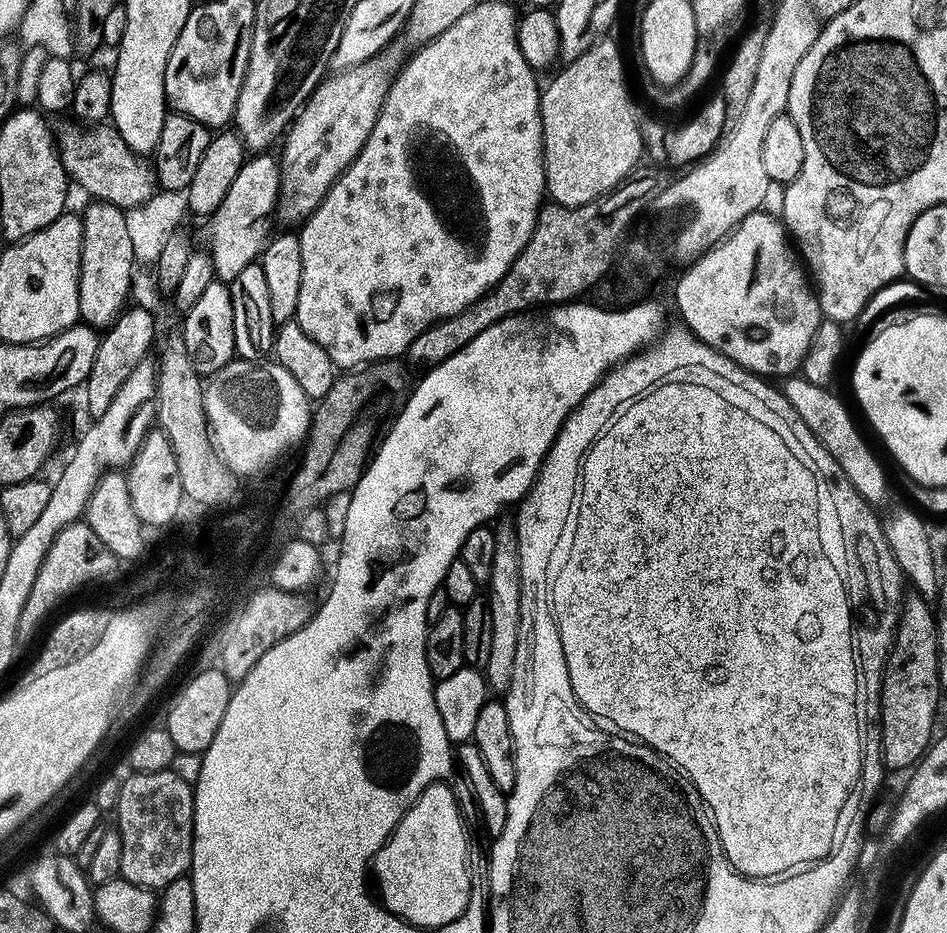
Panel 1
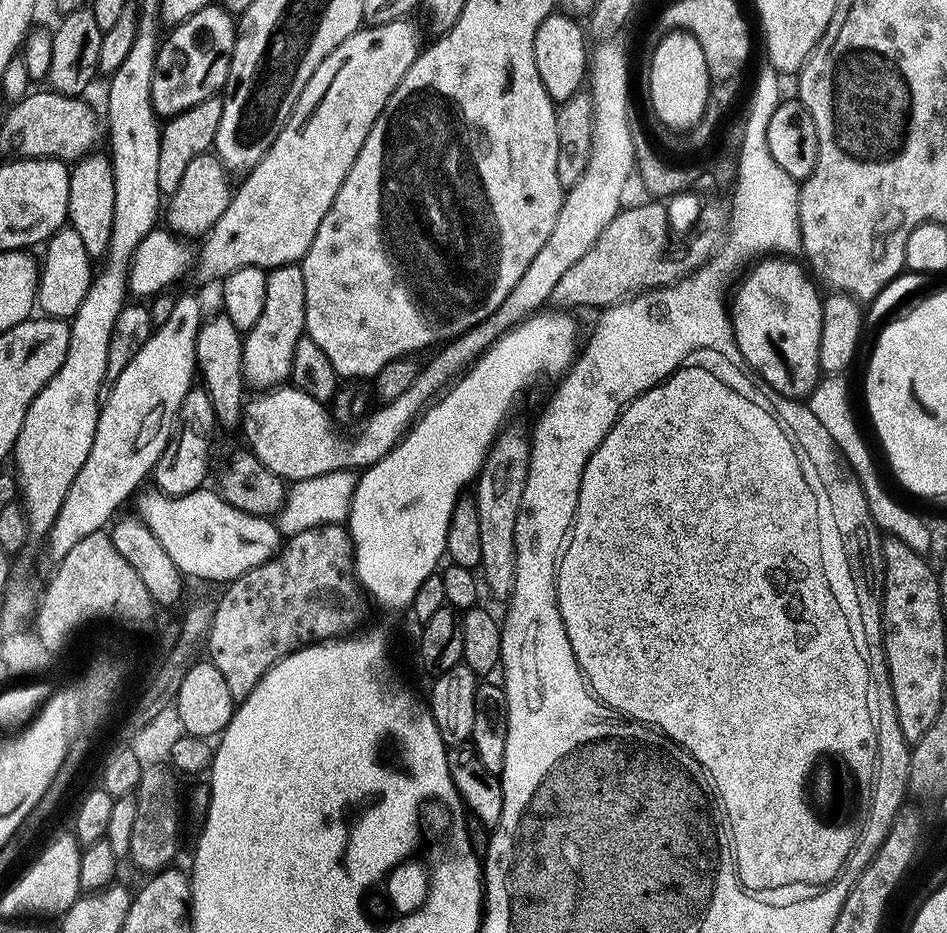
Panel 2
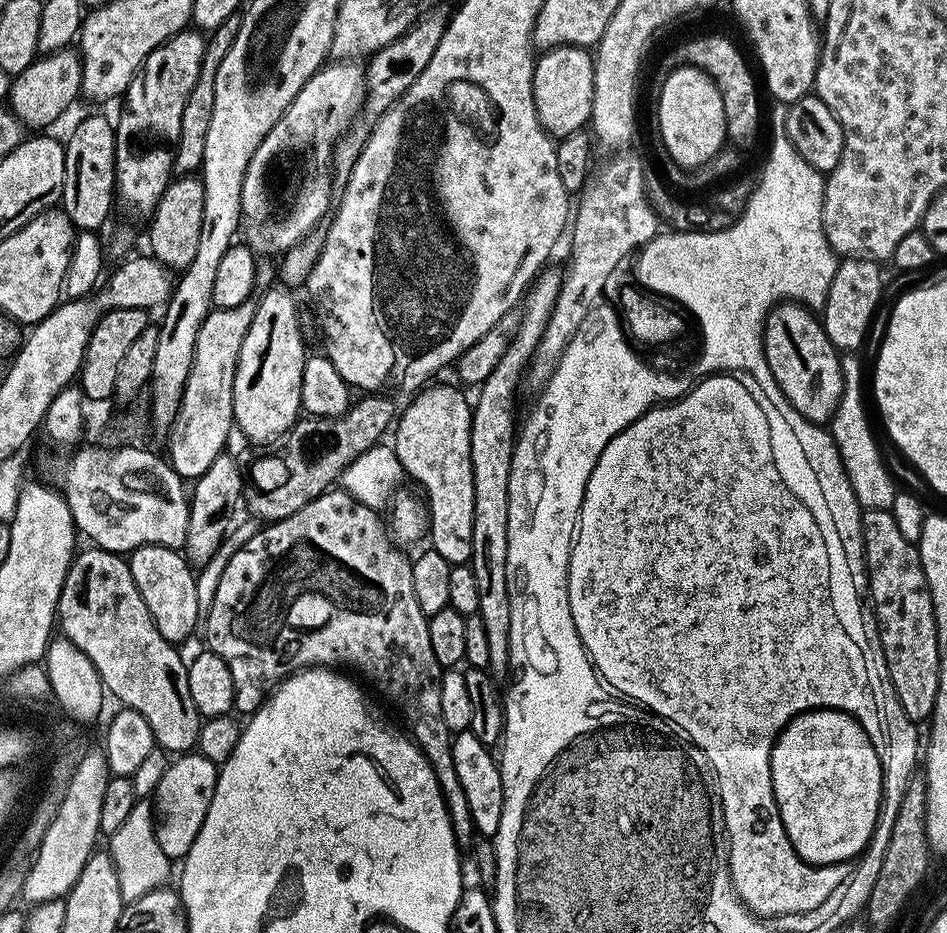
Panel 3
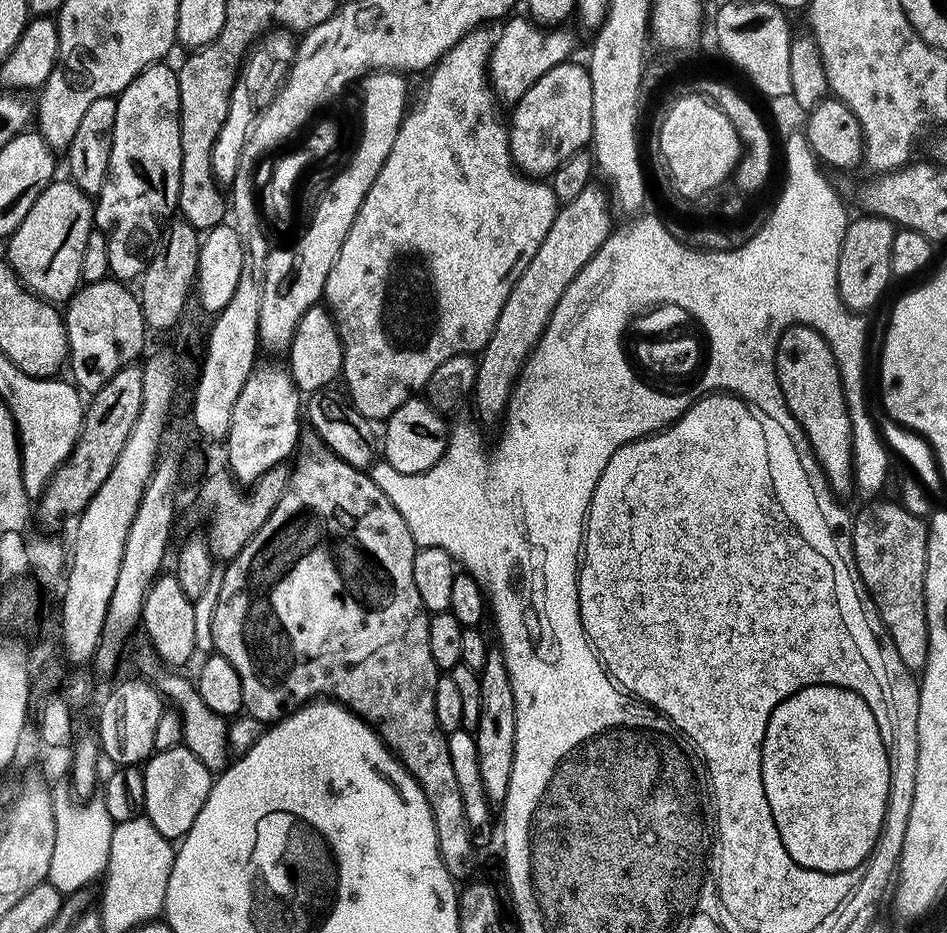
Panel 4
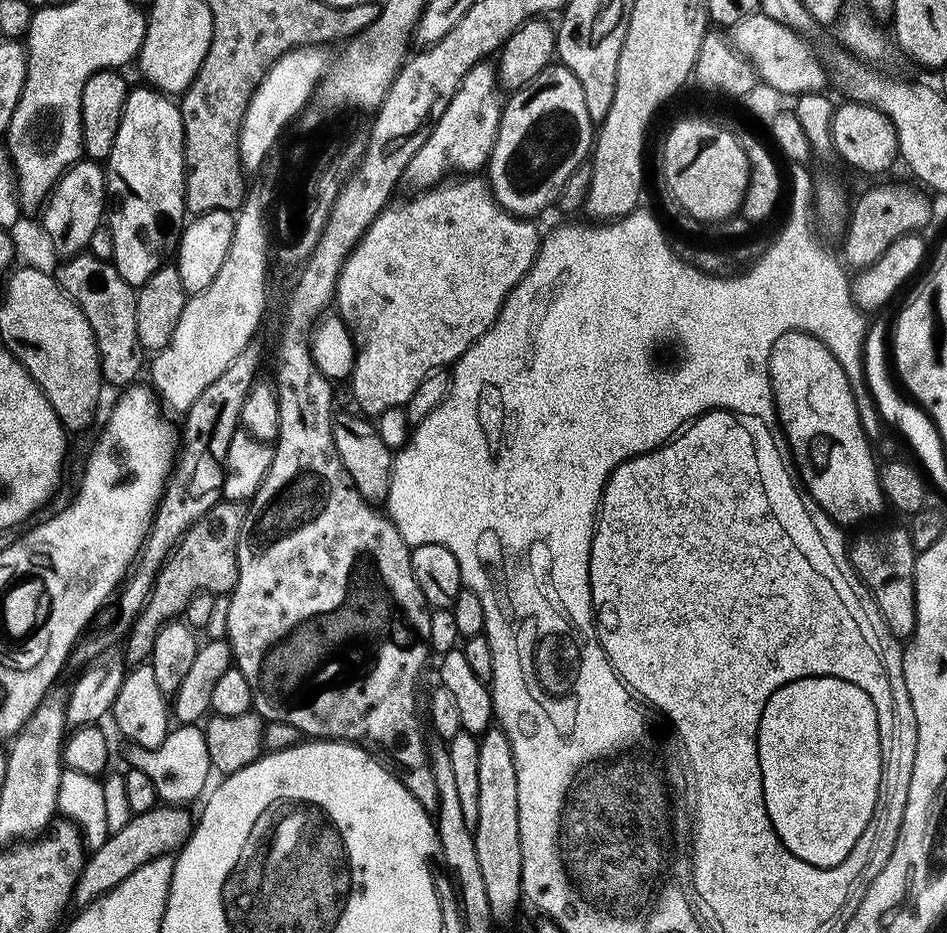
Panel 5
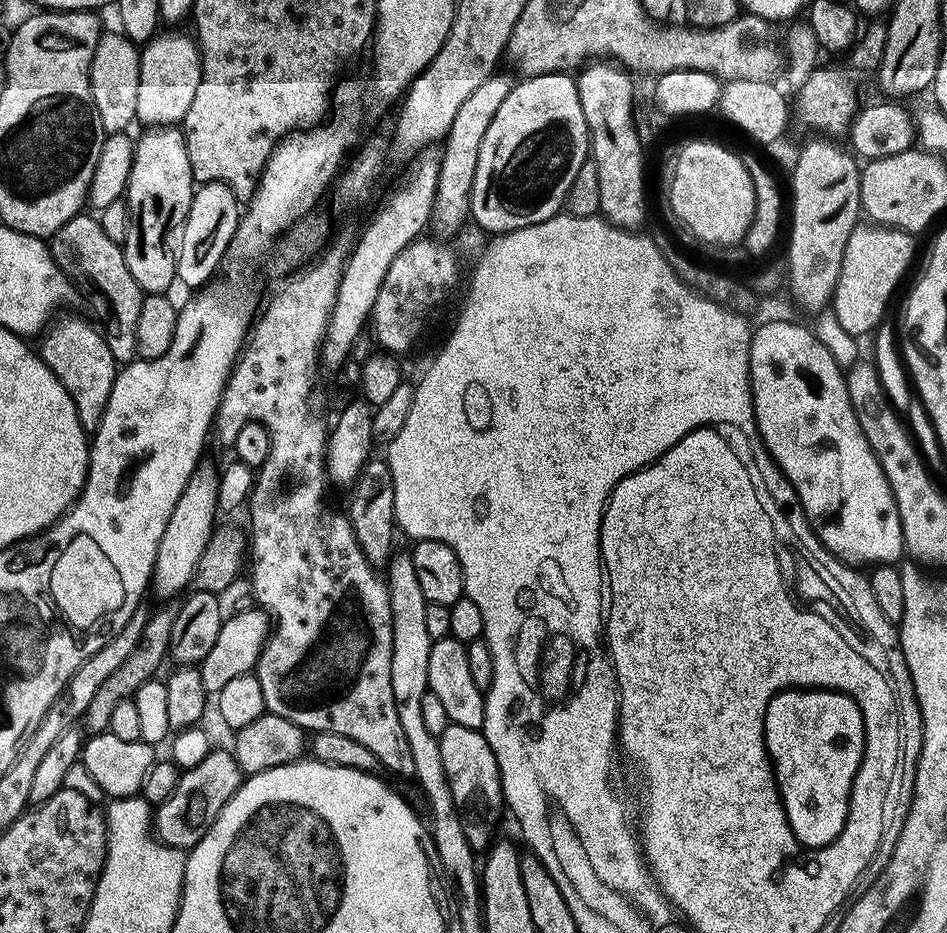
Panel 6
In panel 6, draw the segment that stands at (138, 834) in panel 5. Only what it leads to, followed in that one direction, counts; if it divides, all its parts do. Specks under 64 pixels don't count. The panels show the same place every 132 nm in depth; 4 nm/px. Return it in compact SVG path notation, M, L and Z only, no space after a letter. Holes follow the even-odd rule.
M213 747L202 762L192 768L181 771L178 786L174 786L174 794L166 798L166 802L158 805L154 812L154 835L166 846L181 850L190 850L214 826L218 814L222 814L222 806L234 798L240 789L242 773L238 762L232 757L231 751Z

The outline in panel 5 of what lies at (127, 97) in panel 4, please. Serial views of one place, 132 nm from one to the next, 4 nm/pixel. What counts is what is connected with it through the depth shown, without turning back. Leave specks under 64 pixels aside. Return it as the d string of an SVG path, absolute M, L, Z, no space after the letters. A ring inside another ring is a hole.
M151 86L143 87L144 88L133 87L131 91L129 91L126 102L124 103L124 113L118 122L118 134L114 134L114 148L110 150L106 161L108 200L110 201L110 207L106 212L106 226L114 238L114 254L110 262L118 270L118 274L122 274L122 278L126 278L126 282L133 286L145 284L150 278L150 274L154 274L158 269L165 267L167 260L164 259L166 259L167 256L169 259L170 253L177 247L182 225L186 220L186 209L184 206L184 127L182 126L180 106L171 95L165 95L163 92L159 92Z

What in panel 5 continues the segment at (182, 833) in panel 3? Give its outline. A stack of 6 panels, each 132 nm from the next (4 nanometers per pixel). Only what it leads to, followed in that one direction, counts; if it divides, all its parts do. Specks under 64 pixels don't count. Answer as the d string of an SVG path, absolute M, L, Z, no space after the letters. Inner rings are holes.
M186 724L173 727L165 740L156 750L142 747L140 744L127 741L122 756L125 765L140 769L153 782L157 799L170 806L184 806L198 797L210 774L212 763L203 729L199 725Z

